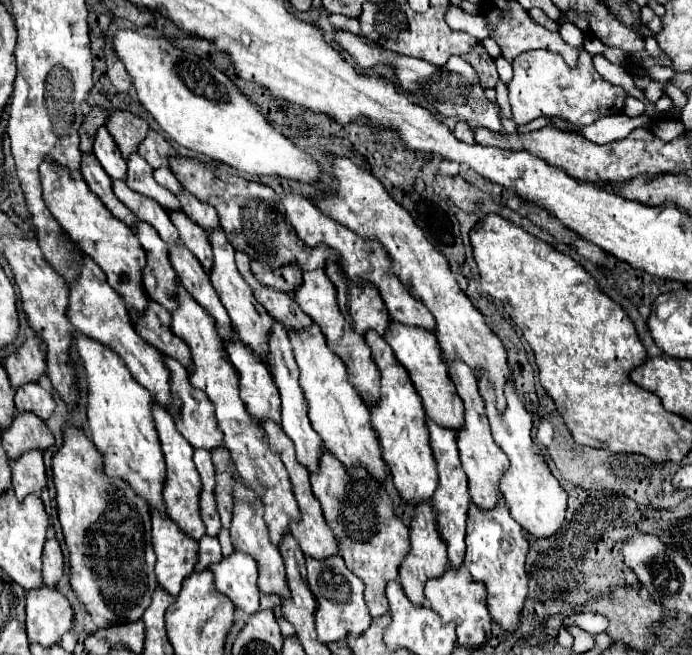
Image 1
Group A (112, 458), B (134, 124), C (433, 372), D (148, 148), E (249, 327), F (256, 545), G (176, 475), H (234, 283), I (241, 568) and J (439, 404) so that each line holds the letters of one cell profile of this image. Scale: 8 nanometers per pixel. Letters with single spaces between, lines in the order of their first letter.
A
B
C J
D
E H
F
G
I

